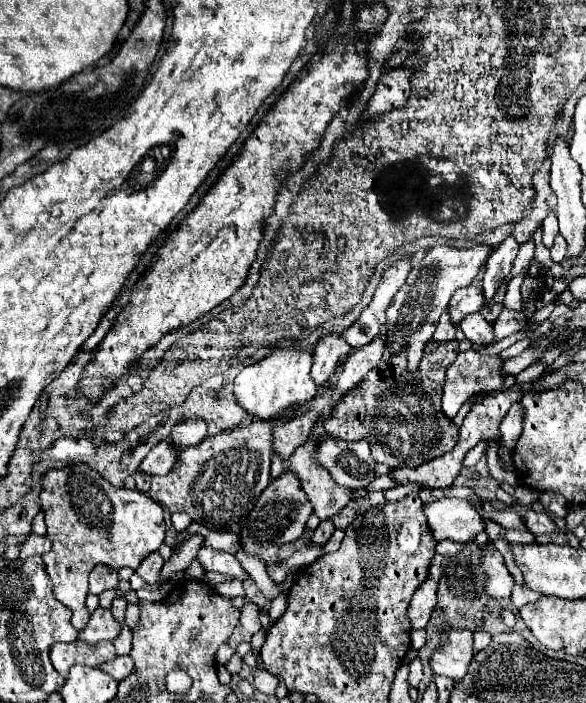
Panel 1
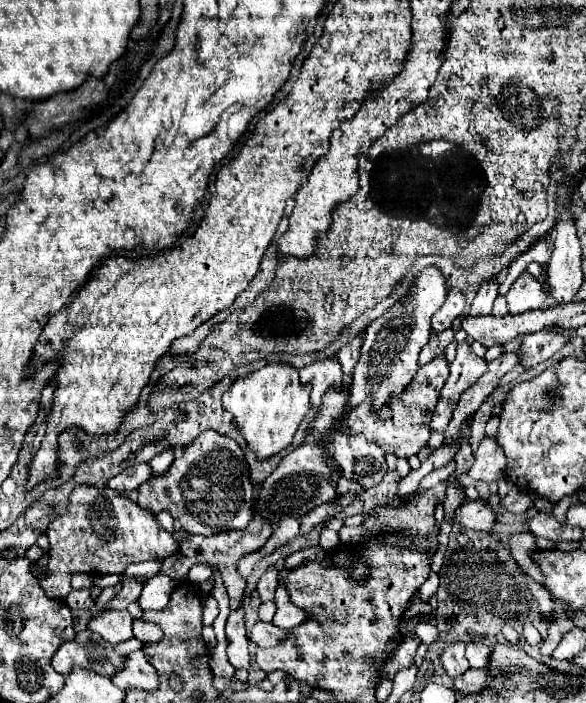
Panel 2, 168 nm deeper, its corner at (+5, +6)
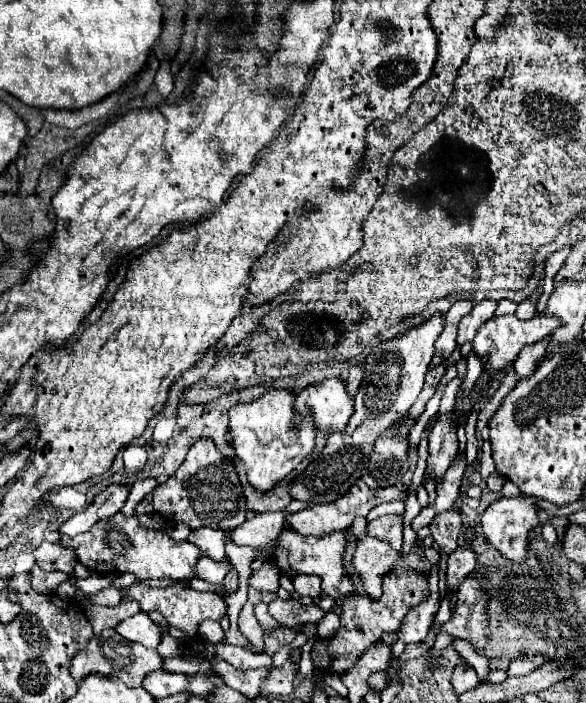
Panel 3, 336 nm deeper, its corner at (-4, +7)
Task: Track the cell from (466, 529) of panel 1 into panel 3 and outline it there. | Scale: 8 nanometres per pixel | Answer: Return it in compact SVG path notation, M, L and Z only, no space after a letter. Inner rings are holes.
M520 496L520 498L500 498L496 502L492 502L486 512L482 514L482 530L486 532L488 542L500 550L506 558L522 562L528 556L528 534L530 530L538 524L536 518L536 504L530 496Z

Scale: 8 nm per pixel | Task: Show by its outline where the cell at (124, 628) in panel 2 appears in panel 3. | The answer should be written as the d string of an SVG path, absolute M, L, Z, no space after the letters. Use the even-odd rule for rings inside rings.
M138 612L138 614L130 616L128 620L122 620L114 630L122 638L126 638L134 644L142 644L146 648L156 648L160 642L158 626L144 612Z

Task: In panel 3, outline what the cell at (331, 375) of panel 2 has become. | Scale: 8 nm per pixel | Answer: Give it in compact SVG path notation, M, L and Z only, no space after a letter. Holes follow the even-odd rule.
M324 378L298 392L296 412L314 414L318 430L340 432L354 412L354 398L348 396L342 378Z

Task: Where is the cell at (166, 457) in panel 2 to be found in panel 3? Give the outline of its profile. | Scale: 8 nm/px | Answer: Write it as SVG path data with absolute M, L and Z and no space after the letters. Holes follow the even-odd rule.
M144 478L144 480L136 480L134 482L134 486L132 486L132 492L130 492L130 496L128 496L128 500L126 500L126 504L122 506L122 512L124 514L132 514L134 512L134 508L136 508L136 504L146 496L146 494L150 494L154 488L156 488L156 478Z

